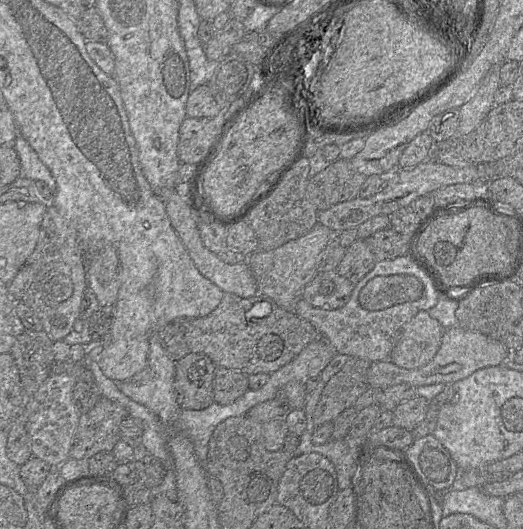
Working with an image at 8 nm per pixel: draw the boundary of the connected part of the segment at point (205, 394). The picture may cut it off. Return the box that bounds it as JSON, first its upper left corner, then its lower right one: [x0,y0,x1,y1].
[174,352,216,410]

